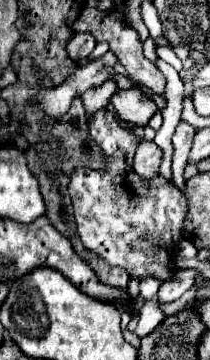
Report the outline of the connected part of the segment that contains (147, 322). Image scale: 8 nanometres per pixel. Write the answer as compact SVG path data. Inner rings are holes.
M157 295L153 297L153 301L145 301L143 307L141 307L141 317L139 317L139 323L135 327L135 335L139 337L145 337L151 333L151 329L155 329L161 321L165 319L161 307L159 307L159 301L157 301Z

